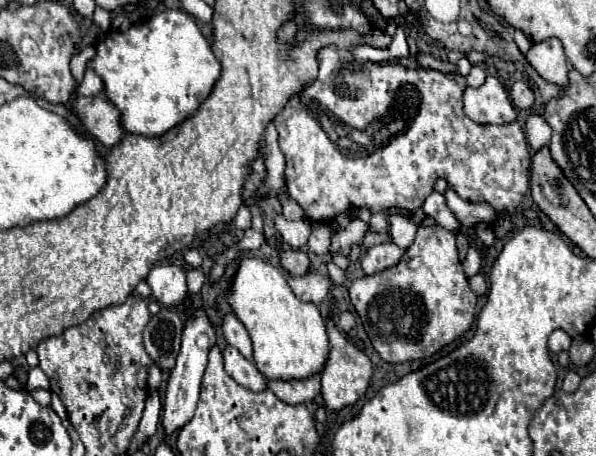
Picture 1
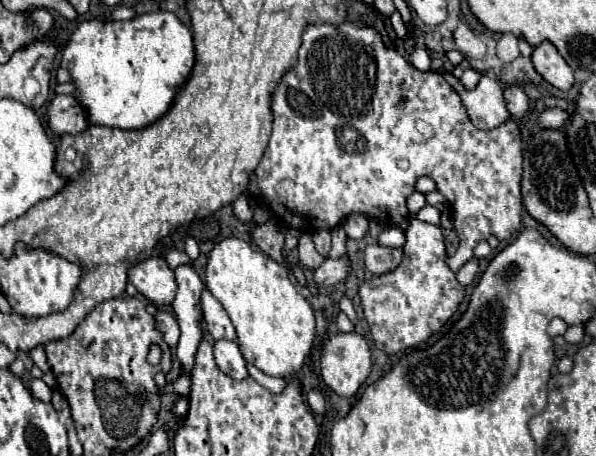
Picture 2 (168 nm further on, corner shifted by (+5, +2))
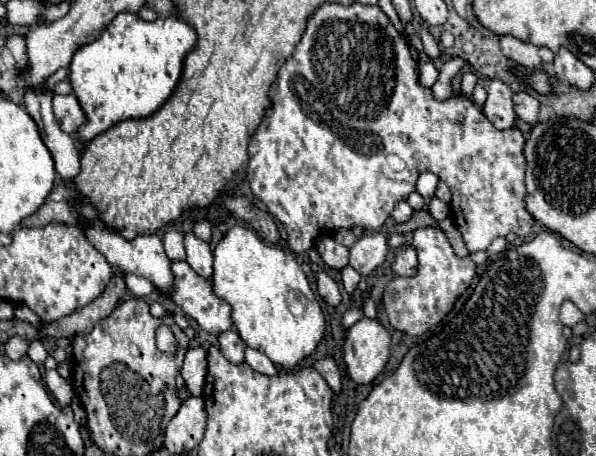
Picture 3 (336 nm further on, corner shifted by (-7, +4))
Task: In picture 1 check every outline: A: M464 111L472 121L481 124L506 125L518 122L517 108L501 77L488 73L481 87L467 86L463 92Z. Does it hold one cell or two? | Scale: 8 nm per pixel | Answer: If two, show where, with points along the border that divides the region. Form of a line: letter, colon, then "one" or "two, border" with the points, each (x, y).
A: one

